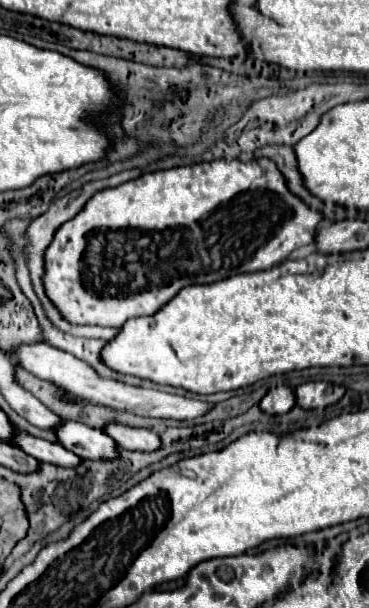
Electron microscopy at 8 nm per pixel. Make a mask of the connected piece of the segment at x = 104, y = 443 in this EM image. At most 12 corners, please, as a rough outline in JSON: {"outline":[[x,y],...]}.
{"outline":[[63,420],[55,436],[79,458],[117,456],[115,440],[83,422]]}

